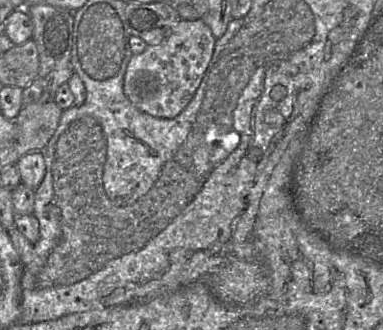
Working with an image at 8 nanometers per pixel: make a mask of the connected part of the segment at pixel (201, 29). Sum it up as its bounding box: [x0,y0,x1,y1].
[123,19,216,119]

